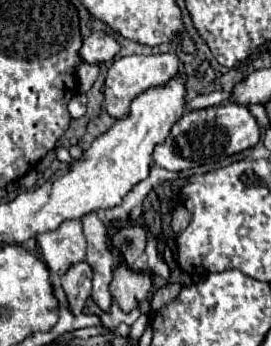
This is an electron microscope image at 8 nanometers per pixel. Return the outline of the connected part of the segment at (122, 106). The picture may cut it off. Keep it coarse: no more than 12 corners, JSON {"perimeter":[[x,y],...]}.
{"perimeter":[[176,52],[126,56],[104,82],[104,106],[124,118],[134,96],[178,72]]}

